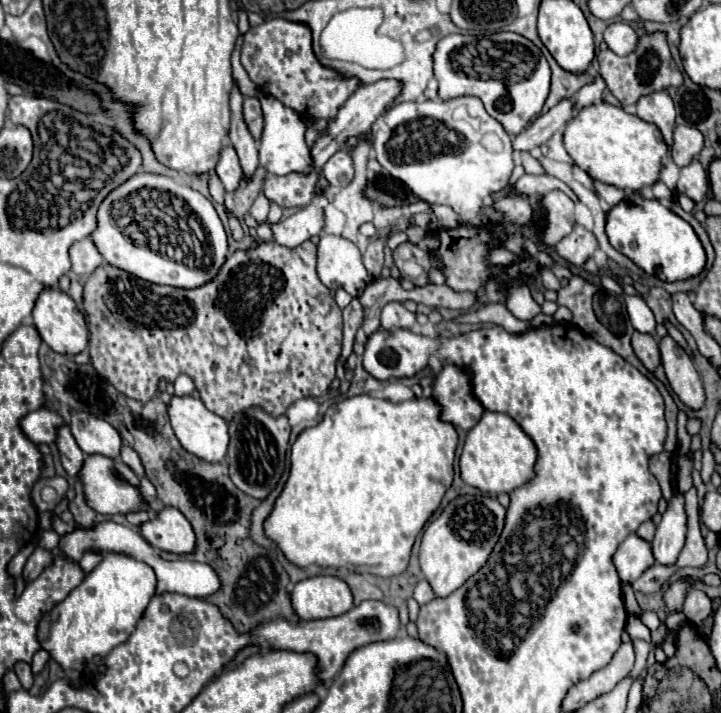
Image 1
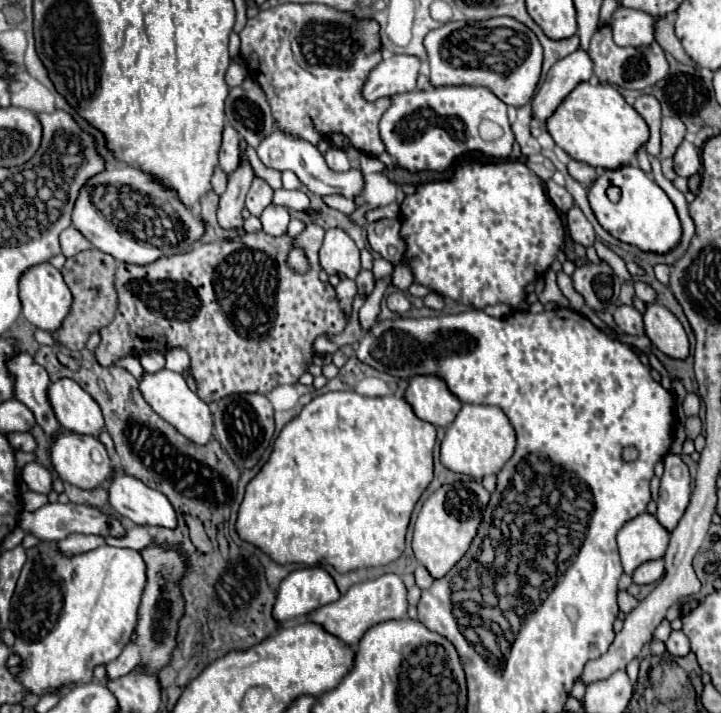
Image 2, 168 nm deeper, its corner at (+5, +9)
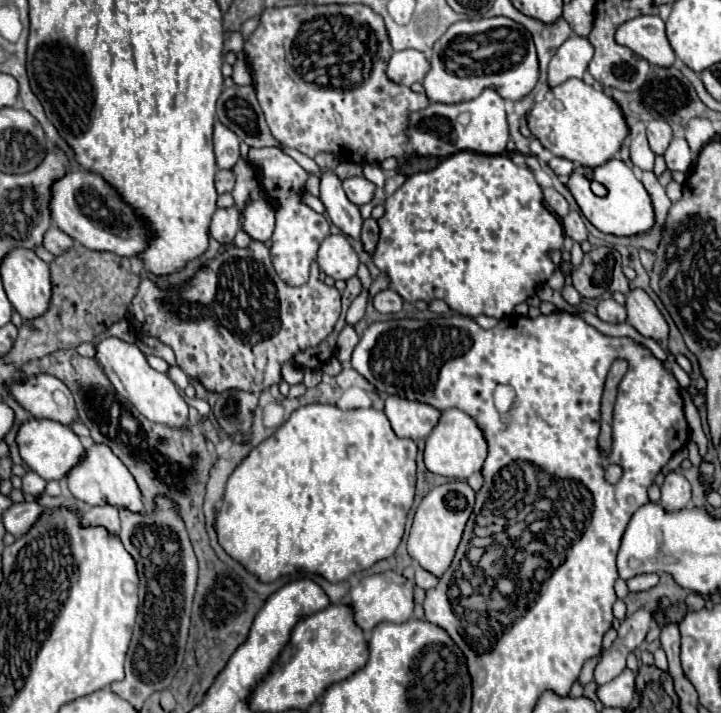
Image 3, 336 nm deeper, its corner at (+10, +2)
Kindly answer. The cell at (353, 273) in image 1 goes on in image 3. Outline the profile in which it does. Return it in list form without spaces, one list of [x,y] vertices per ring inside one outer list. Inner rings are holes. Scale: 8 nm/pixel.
[[[330,234],[318,250],[318,266],[334,280],[348,280],[358,270],[358,254],[344,234]]]

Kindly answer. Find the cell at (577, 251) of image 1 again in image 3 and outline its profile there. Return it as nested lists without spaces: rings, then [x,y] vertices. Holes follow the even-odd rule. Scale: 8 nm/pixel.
[[[568,212],[564,218],[562,218],[562,226],[564,226],[564,232],[566,236],[570,236],[574,242],[584,242],[588,238],[588,232],[586,232],[586,226],[582,222],[582,216],[578,212]]]

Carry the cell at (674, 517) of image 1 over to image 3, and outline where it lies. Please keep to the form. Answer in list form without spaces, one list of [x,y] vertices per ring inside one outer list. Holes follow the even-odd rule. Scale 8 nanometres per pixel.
[[[670,472],[664,478],[664,484],[660,486],[662,498],[660,498],[660,506],[666,512],[678,512],[682,508],[686,508],[690,504],[690,484],[688,480],[680,474],[680,472]]]

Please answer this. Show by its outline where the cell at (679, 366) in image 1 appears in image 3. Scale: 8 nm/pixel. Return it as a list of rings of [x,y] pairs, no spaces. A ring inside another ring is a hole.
[[[632,290],[626,296],[626,310],[628,322],[644,336],[656,342],[668,340],[668,324],[652,298],[644,290]]]

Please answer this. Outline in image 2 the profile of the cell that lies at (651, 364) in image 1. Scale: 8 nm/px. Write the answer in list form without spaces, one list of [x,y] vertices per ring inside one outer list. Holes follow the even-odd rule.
[[[633,305],[615,307],[613,319],[623,333],[629,333],[629,335],[641,335],[643,333],[643,317]]]

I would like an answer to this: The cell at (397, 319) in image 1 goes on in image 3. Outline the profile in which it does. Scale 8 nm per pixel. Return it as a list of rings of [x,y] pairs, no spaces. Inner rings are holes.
[[[384,290],[380,294],[374,296],[374,308],[382,314],[392,314],[392,312],[400,312],[402,310],[402,298],[398,292],[394,290]]]

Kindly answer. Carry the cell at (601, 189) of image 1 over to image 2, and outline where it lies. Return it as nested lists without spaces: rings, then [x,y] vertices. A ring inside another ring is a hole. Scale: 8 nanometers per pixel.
[[[571,159],[571,161],[567,163],[567,171],[569,171],[569,175],[571,175],[573,179],[577,179],[583,187],[591,187],[591,183],[597,179],[597,173],[595,173],[595,169],[593,169],[591,165],[581,163],[581,161],[575,161],[575,159]]]

